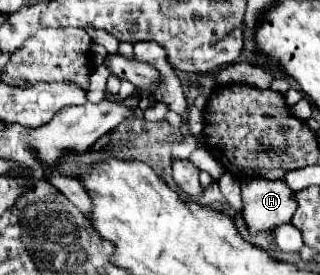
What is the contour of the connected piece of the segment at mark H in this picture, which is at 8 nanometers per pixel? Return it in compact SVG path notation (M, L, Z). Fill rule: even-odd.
M243 181L243 219L251 233L273 231L277 225L291 221L297 201L285 181Z

